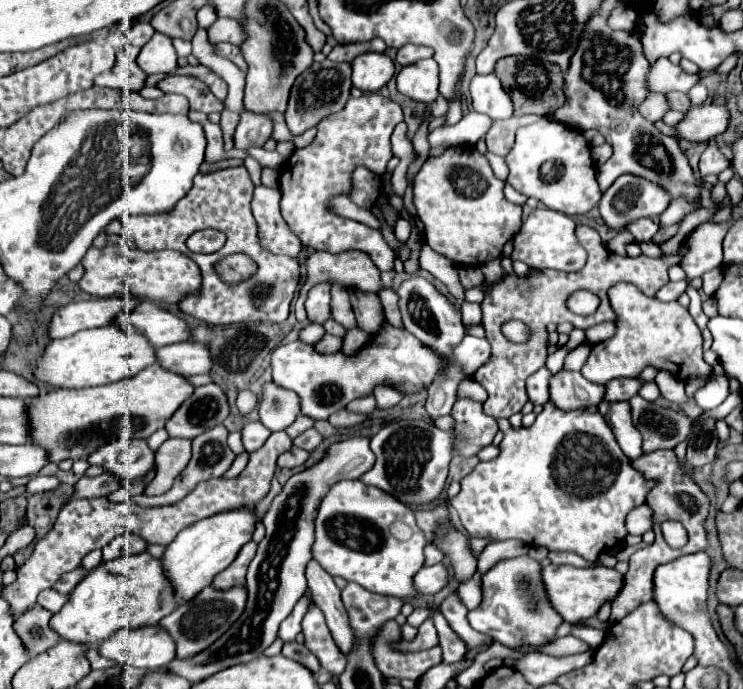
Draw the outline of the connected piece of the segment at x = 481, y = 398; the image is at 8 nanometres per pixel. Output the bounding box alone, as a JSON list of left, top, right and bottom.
[456,378,488,402]

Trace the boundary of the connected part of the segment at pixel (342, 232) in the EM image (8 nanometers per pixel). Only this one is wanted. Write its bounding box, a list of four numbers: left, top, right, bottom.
[282,94,404,270]

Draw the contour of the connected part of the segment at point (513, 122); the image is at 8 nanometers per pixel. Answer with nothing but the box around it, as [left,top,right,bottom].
[486,114,542,156]

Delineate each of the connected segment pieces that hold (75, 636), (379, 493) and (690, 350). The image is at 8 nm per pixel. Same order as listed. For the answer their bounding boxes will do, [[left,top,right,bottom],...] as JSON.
[[50,552,176,644],[312,480,424,598],[582,282,712,382]]

